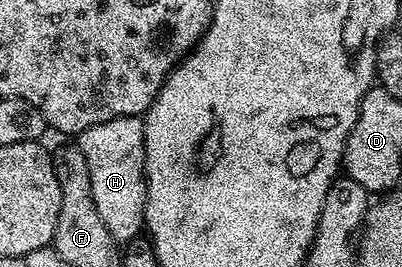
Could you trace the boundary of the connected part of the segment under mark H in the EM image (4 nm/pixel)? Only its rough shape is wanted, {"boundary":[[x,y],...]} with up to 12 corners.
{"boundary":[[143,119],[79,132],[93,205],[116,244],[144,228]]}

